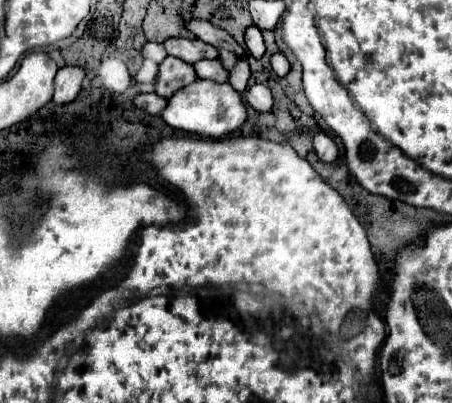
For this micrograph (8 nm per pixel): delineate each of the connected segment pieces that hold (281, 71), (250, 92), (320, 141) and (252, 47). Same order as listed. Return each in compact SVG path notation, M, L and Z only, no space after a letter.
M277 52L277 54L271 56L271 68L273 68L273 72L275 72L277 76L285 76L285 74L291 70L289 60L287 60L281 52Z
M253 84L247 88L247 104L257 112L269 112L273 108L273 94L263 84Z
M317 134L313 138L313 146L315 146L315 152L317 156L323 160L323 162L333 162L339 154L337 150L337 144L327 136L327 134Z
M249 26L245 30L245 44L249 48L249 52L261 60L263 54L265 54L265 42L263 42L263 36L261 36L261 30L257 26Z

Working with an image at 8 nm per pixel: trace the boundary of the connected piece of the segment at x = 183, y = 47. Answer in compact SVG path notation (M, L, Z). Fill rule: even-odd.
M169 38L169 40L165 40L165 50L167 50L167 54L181 58L183 62L189 62L189 64L195 64L203 58L219 58L217 48L213 48L211 44L205 44L199 38L193 38L193 40Z

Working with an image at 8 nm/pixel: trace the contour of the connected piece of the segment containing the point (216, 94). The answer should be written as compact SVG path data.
M197 80L189 86L185 86L183 90L175 92L169 98L167 108L163 110L161 118L171 128L177 128L177 130L183 130L187 134L201 136L201 138L219 140L219 138L225 138L225 136L237 132L245 124L247 108L245 108L241 94L229 82L217 84L213 80Z

